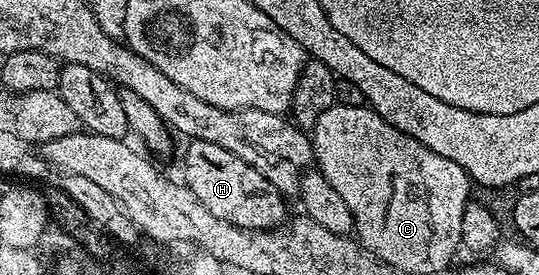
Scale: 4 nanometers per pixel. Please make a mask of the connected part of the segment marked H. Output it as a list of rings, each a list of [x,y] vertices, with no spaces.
[[[189,140],[187,145],[182,181],[190,192],[198,195],[202,207],[218,215],[218,219],[226,219],[226,223],[234,223],[234,227],[243,229],[275,229],[284,224],[286,198],[266,175],[262,175],[262,171],[214,143]]]

